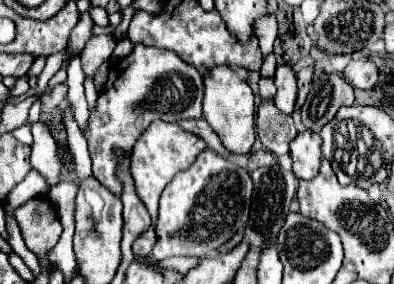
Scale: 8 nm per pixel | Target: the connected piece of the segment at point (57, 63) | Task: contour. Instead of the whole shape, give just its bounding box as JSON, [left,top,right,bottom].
[29,49,67,95]

